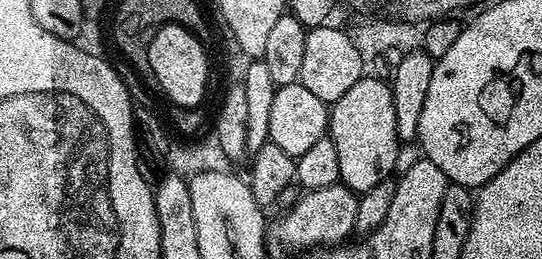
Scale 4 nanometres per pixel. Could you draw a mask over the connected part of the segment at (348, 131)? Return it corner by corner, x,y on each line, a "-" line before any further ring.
365,75
342,99
331,102
328,114
328,133
338,150
340,180
356,194
378,187
378,183
393,176
392,168
400,157
402,142
394,123
394,95
387,80

